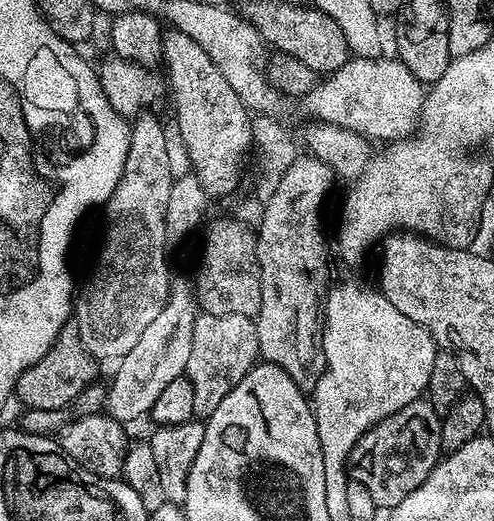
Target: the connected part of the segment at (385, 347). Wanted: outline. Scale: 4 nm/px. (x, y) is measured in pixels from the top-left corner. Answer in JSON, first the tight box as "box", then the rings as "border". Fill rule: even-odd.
{"box":[312,281,436,495],"border":[[[354,281],[338,285],[324,297],[324,320],[320,325],[320,353],[326,356],[326,370],[313,382],[312,408],[324,455],[324,495],[330,485],[348,481],[348,458],[352,447],[380,419],[400,411],[427,392],[436,342],[427,329],[421,329],[408,315],[400,315],[377,288],[365,289]]]}

